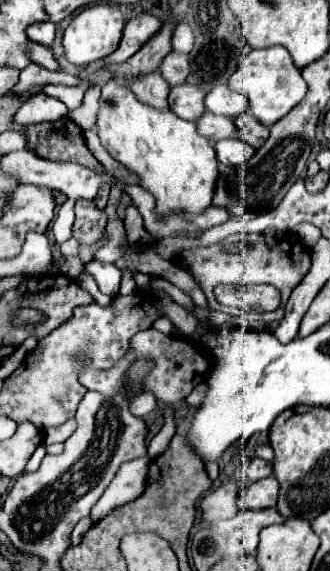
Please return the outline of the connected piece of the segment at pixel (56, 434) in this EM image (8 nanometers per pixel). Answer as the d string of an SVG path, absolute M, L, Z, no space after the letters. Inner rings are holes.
M69 419L65 421L63 425L57 425L57 427L49 427L45 431L45 445L51 445L51 443L63 443L73 431L77 429L77 421L75 419Z

